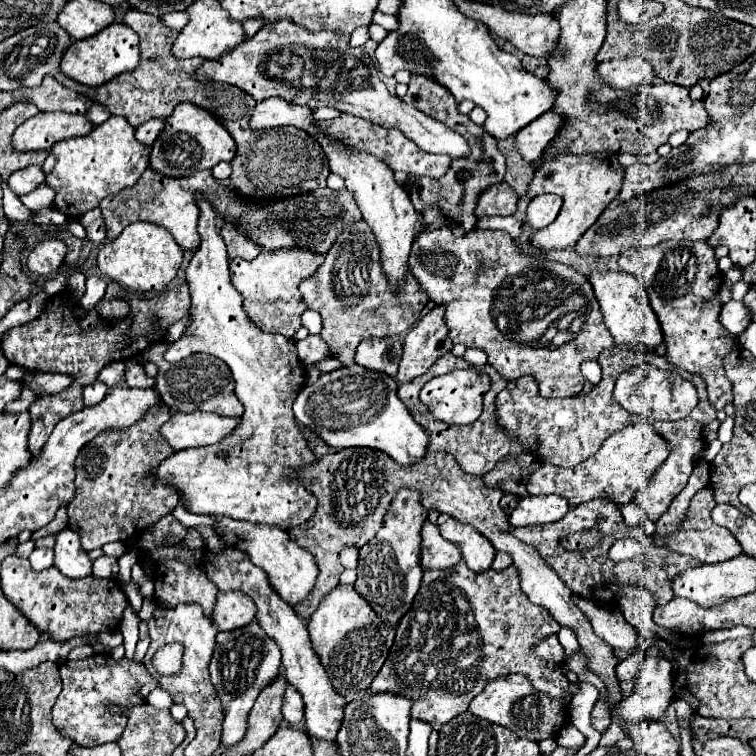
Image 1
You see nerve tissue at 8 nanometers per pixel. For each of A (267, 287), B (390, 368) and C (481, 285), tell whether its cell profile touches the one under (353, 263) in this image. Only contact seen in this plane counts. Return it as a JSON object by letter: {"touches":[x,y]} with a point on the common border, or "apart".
{"A":{"touches":[304,279]},"B":{"touches":[368,338]},"C":{"touches":[419,284]}}

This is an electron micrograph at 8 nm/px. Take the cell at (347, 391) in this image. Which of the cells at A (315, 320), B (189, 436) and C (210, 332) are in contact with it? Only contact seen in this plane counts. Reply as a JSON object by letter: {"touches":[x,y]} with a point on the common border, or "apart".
{"A":"apart","B":"apart","C":{"touches":[292,406]}}

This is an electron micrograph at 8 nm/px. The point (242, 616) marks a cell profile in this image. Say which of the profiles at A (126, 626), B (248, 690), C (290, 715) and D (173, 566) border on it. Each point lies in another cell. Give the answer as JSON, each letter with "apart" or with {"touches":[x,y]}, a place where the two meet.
{"A":"apart","B":{"touches":[237,627]},"C":"apart","D":{"touches":[214,604]}}

